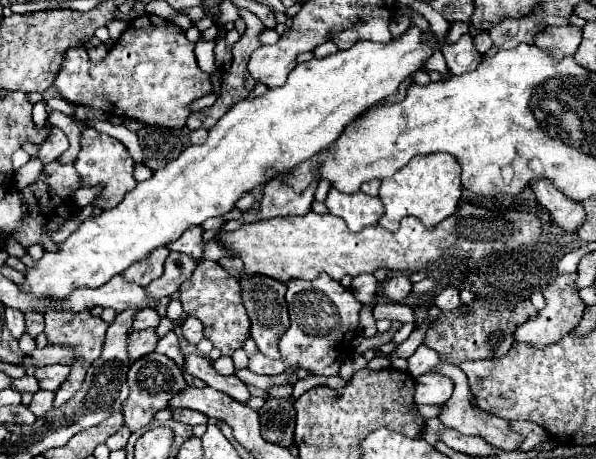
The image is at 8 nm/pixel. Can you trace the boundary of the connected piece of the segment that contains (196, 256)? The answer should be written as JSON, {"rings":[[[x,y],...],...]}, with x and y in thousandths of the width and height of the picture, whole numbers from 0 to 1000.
{"rings":[[[324,492],[317,501],[310,501],[304,510],[300,523],[294,527],[284,527],[284,545],[290,549],[304,549],[304,553],[314,553],[320,558],[324,566],[337,566],[341,562],[341,540],[344,540],[344,523],[341,523],[341,497],[337,492]]]}

